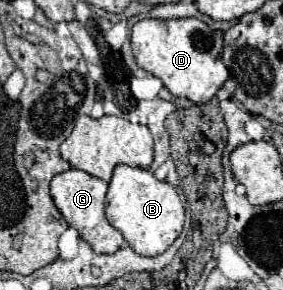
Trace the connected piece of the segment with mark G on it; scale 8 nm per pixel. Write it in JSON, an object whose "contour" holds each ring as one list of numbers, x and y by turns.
{"contour":[[68,169,50,181,50,195,54,199,56,209,62,213,66,223,70,227,74,227,86,243,90,243,90,247,96,253,116,253,124,243,122,233,118,229,114,229,104,215,106,189,108,189,108,185,102,179,98,179,86,171,80,171,80,169]]}

